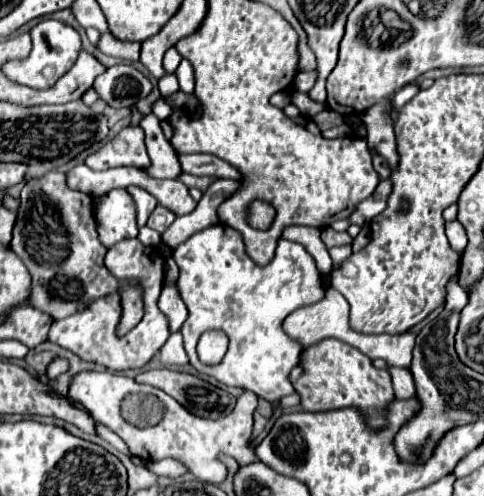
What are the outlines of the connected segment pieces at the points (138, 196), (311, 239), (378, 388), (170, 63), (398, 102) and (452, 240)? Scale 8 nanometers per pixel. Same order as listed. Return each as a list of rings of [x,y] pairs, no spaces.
[[[127,186],[127,192],[131,194],[131,198],[135,200],[135,208],[137,208],[137,226],[145,226],[149,214],[155,210],[157,206],[157,200],[145,192],[143,188],[137,188],[137,186]]]
[[[289,226],[283,230],[283,238],[301,244],[315,260],[319,272],[323,274],[323,286],[329,288],[329,272],[333,270],[331,266],[331,258],[327,252],[327,246],[323,244],[323,240],[319,238],[321,230],[319,228],[307,228],[307,226]]]
[[[323,340],[311,348],[305,348],[301,352],[303,368],[299,380],[295,382],[295,390],[301,394],[301,406],[303,410],[335,410],[335,408],[347,408],[355,406],[361,408],[365,416],[375,414],[377,410],[383,412],[383,408],[395,400],[391,376],[387,370],[377,370],[371,360],[359,352],[357,348],[339,342],[339,340]]]
[[[169,48],[165,52],[165,58],[163,58],[163,68],[167,70],[167,74],[173,74],[175,68],[179,66],[179,62],[181,62],[181,56],[177,54],[177,50],[175,48]]]
[[[413,82],[413,84],[407,84],[405,88],[401,88],[401,90],[393,96],[393,114],[397,114],[397,110],[399,110],[403,104],[407,104],[419,90],[421,90],[421,88],[419,88],[419,82]]]
[[[453,220],[453,222],[447,222],[445,224],[445,234],[449,238],[449,244],[455,248],[455,250],[465,250],[467,246],[467,234],[465,234],[465,228],[459,220]]]

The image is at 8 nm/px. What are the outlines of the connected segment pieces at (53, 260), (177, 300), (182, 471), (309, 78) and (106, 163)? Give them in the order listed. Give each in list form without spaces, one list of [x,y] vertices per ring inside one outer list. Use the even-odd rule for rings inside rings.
[[[49,172],[37,180],[25,182],[11,250],[31,272],[31,296],[27,302],[49,314],[53,320],[67,318],[83,310],[83,306],[95,298],[116,290],[126,292],[126,303],[121,304],[122,316],[116,334],[124,336],[143,318],[143,288],[136,281],[123,282],[107,272],[103,264],[107,248],[97,238],[91,196],[69,190],[63,172]]]
[[[173,284],[163,286],[157,306],[159,306],[159,310],[167,316],[167,320],[169,320],[169,330],[171,330],[171,332],[177,332],[177,330],[183,326],[183,322],[187,320],[187,316],[189,316],[187,306],[183,304],[183,300],[181,300],[181,296],[179,296],[179,290],[177,290],[177,286],[173,286]]]
[[[163,458],[163,460],[157,460],[157,462],[151,462],[151,472],[153,474],[157,474],[157,476],[163,476],[163,478],[171,478],[171,480],[175,480],[175,478],[181,478],[181,476],[185,476],[189,470],[187,470],[187,466],[185,464],[181,464],[179,460],[175,460],[175,458]]]
[[[316,70],[310,72],[299,72],[295,78],[293,90],[297,92],[309,92],[317,81]]]
[[[139,126],[123,128],[111,142],[101,150],[85,158],[85,164],[91,170],[109,170],[115,166],[135,166],[147,168],[149,156],[145,150],[145,136]]]

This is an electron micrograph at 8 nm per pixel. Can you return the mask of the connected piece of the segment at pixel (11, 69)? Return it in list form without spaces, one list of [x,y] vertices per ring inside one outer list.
[[[41,20],[35,28],[31,28],[31,38],[33,38],[31,56],[27,60],[7,64],[7,68],[3,68],[3,72],[7,72],[7,76],[11,76],[11,80],[15,80],[19,84],[25,84],[35,90],[47,90],[75,64],[75,60],[81,52],[81,38],[71,26],[67,26],[59,20]]]

